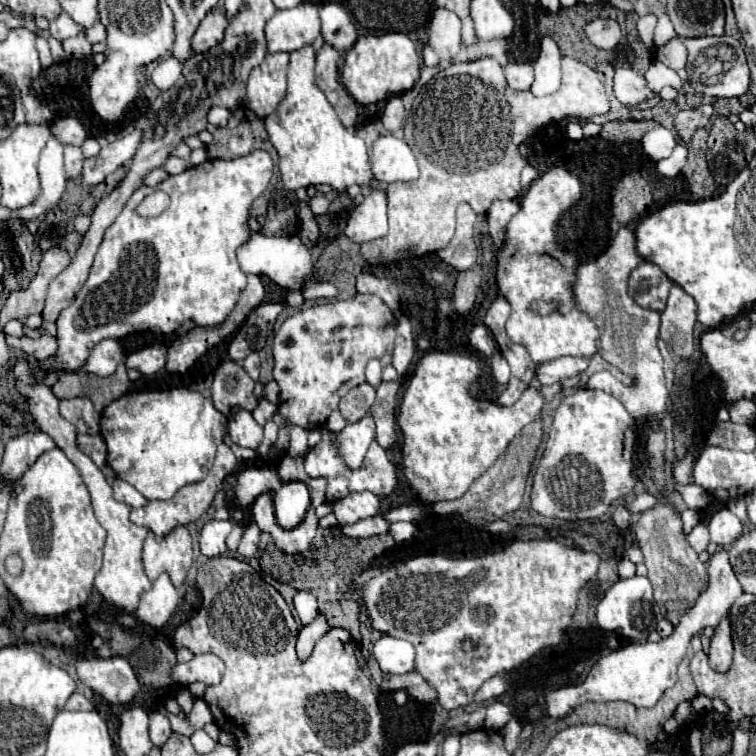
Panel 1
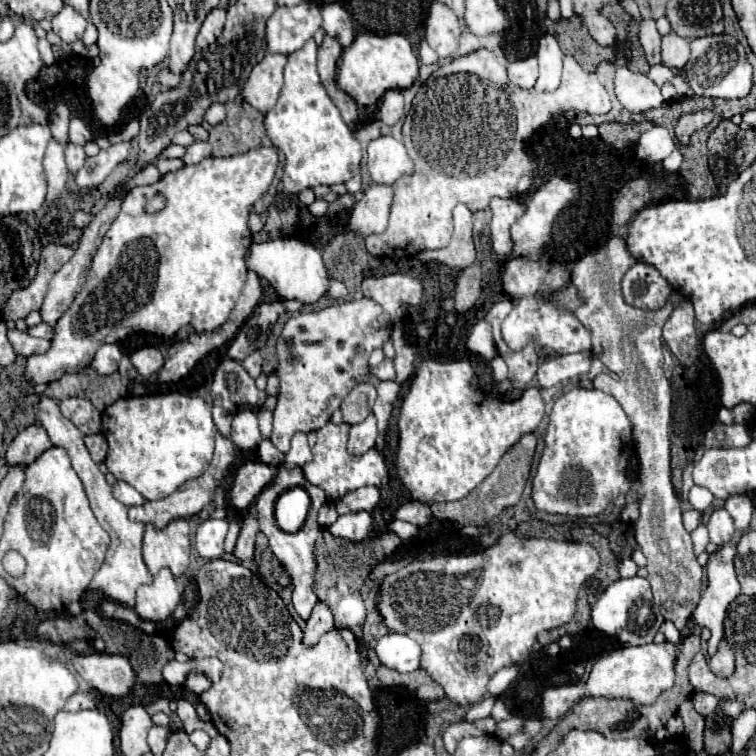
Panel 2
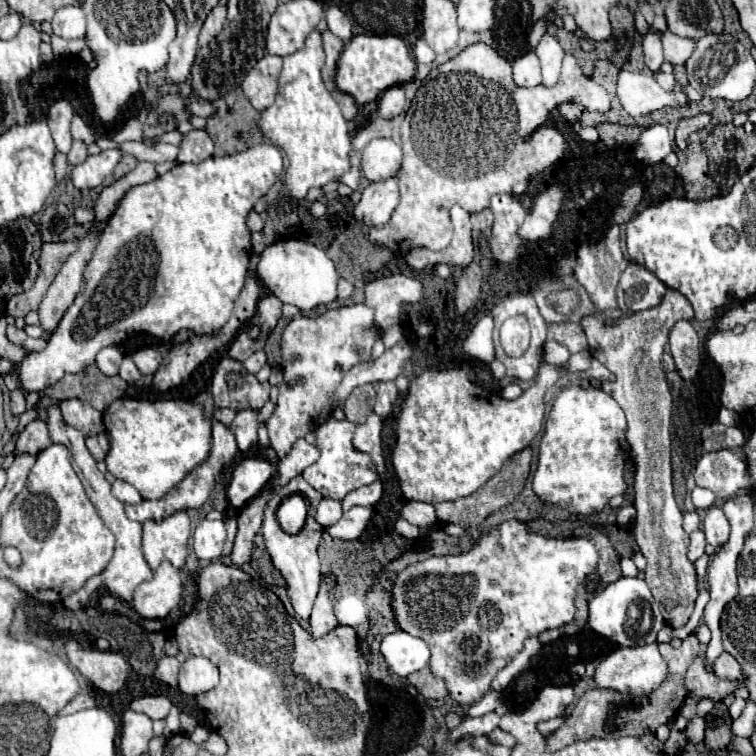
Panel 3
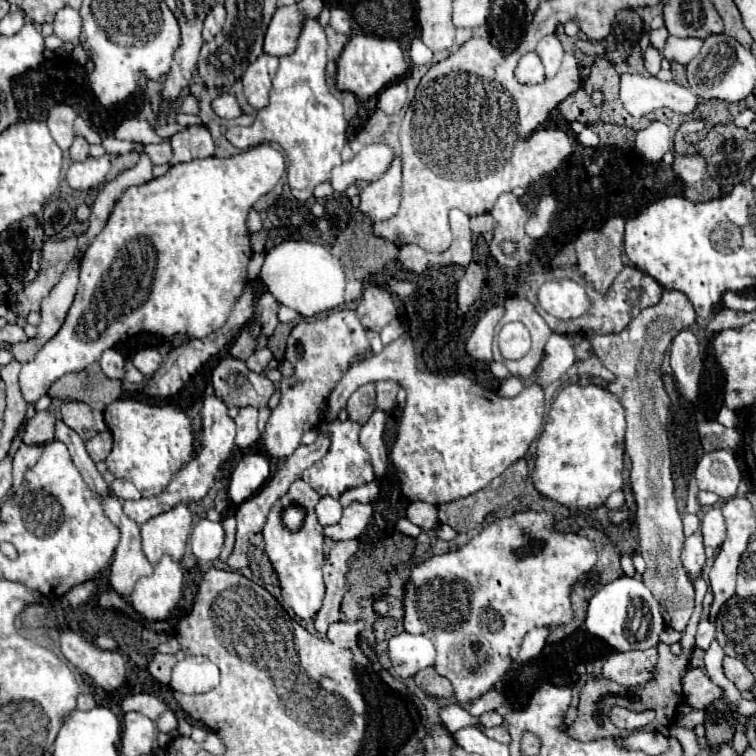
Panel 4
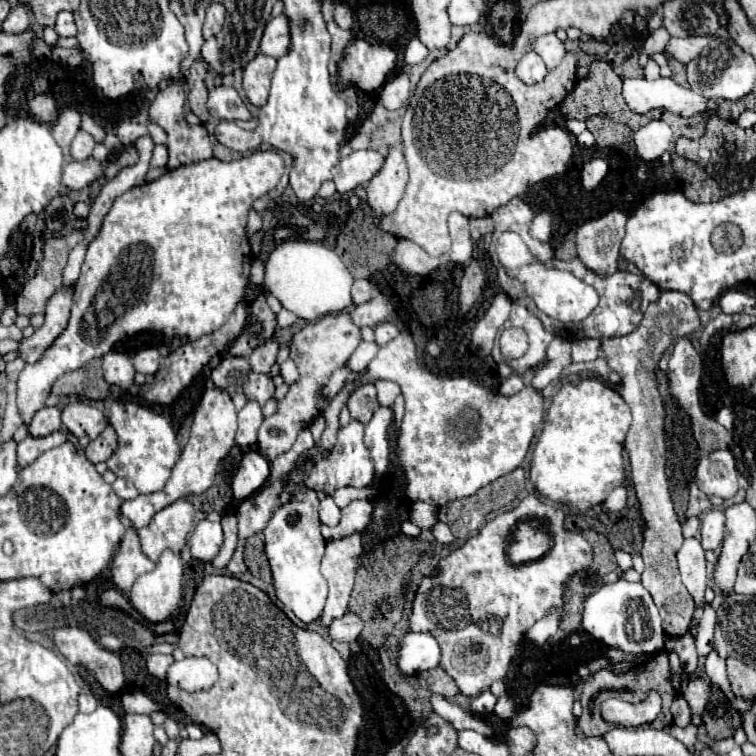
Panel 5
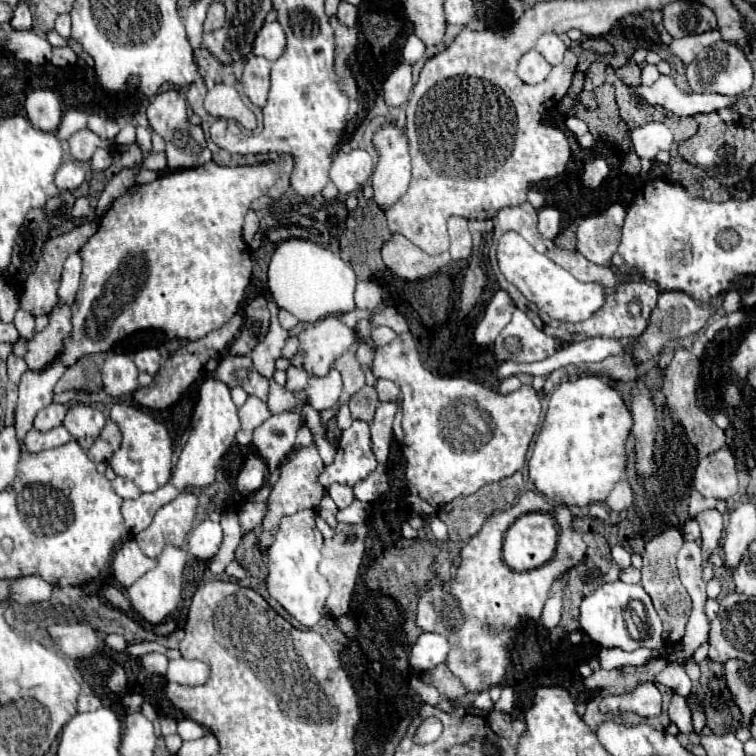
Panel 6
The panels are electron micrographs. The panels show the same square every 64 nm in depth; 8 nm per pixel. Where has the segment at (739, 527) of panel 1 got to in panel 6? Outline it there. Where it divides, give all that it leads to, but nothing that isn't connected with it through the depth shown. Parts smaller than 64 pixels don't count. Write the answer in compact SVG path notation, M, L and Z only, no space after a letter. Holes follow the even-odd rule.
M716 508L714 510L704 510L696 516L696 522L700 524L700 530L702 530L702 550L708 556L720 544L722 528L724 528L722 514Z

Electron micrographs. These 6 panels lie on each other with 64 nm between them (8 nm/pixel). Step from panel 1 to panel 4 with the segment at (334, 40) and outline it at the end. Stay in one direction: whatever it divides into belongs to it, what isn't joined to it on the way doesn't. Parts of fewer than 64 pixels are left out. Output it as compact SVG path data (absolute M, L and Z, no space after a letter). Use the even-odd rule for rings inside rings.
M334 6L334 8L330 8L330 14L332 14L330 26L336 28L336 32L344 32L346 36L350 36L350 22L352 22L350 12L340 6Z

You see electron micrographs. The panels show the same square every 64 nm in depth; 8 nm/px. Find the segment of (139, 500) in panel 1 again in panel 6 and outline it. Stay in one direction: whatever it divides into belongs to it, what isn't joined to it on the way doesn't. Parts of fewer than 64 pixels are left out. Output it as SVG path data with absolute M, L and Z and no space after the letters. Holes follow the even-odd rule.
M116 476L116 478L112 480L112 490L114 490L120 498L136 498L136 496L142 494L140 488L138 488L132 480L122 478L122 476Z

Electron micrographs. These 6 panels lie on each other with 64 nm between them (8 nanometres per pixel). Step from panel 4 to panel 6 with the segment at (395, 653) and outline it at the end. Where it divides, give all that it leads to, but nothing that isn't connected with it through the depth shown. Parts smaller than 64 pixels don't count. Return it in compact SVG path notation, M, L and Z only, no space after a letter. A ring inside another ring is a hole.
M426 632L426 634L420 634L416 644L412 646L408 664L414 672L420 674L420 672L432 670L438 664L446 662L448 652L450 652L450 640L444 634Z

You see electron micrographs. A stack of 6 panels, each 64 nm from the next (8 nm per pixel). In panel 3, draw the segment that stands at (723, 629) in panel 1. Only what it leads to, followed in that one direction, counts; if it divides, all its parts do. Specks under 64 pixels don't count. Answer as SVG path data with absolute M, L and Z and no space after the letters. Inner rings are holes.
M724 652L724 654L720 656L720 660L716 660L716 664L714 664L714 674L716 674L716 676L722 676L722 678L738 680L738 682L746 678L746 674L744 674L742 666L738 664L738 660L732 658L728 652Z

